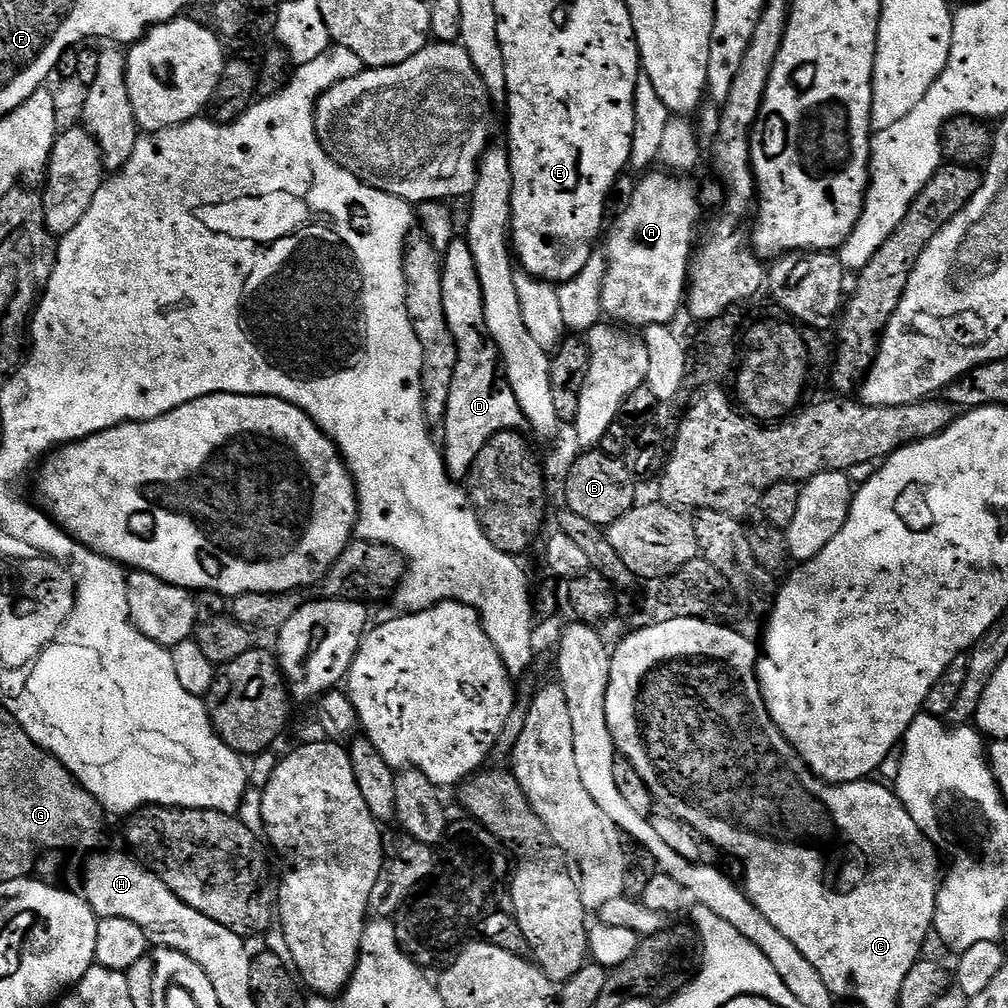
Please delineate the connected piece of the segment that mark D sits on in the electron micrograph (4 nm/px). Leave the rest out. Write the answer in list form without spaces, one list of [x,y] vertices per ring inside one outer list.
[[[467,239],[454,240],[442,252],[442,306],[446,306],[446,322],[450,326],[458,354],[454,382],[450,382],[450,402],[446,406],[446,418],[442,425],[442,455],[449,477],[464,482],[467,481],[468,471],[478,450],[486,446],[492,435],[523,429],[526,421],[518,406],[518,398],[514,398],[514,390],[502,371],[500,352],[486,330],[482,282],[478,282],[474,254],[470,254]]]

